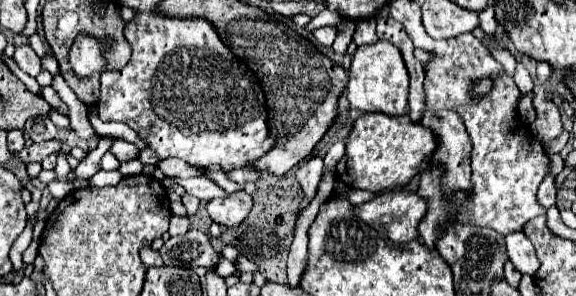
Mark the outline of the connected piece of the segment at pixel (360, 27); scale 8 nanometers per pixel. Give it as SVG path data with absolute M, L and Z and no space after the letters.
M368 17L368 19L364 19L364 21L358 21L358 23L356 23L356 33L354 33L356 45L366 45L366 43L378 41L374 29L376 29L376 19Z

